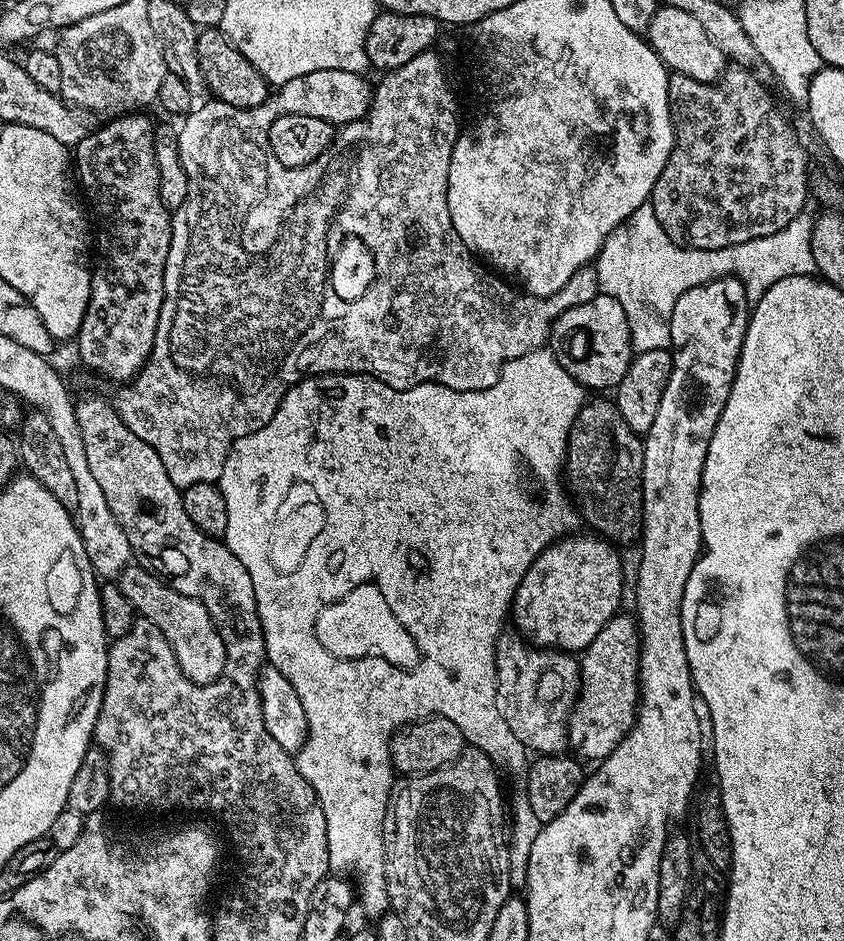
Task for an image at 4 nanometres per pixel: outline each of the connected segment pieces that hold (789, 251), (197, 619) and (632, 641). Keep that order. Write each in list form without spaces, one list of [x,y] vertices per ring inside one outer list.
[[[651,203],[638,206],[630,218],[626,218],[606,238],[600,255],[594,261],[598,274],[598,282],[603,295],[614,298],[618,306],[626,312],[626,322],[630,326],[632,347],[636,352],[668,348],[671,345],[670,318],[674,314],[674,302],[686,294],[686,290],[694,290],[694,286],[717,280],[723,276],[734,276],[742,282],[749,302],[755,302],[774,286],[774,282],[782,282],[787,276],[810,276],[816,272],[816,263],[812,253],[812,220],[801,214],[782,230],[772,236],[754,238],[750,242],[742,242],[725,248],[690,248],[683,244],[675,244],[668,237],[666,230],[658,222]]]
[[[138,563],[128,564],[122,574],[114,582],[122,590],[122,594],[134,606],[137,617],[148,620],[158,630],[162,630],[162,638],[170,642],[170,650],[174,650],[174,658],[186,678],[195,684],[212,684],[224,675],[224,667],[228,665],[228,645],[226,637],[216,623],[210,618],[206,606],[198,598],[190,598],[186,594],[178,594],[169,584],[164,583],[153,572],[147,572]]]
[[[613,614],[610,622],[596,632],[596,636],[589,640],[587,648],[583,649],[579,657],[580,662],[580,691],[572,705],[572,713],[568,715],[566,727],[568,729],[568,744],[577,757],[585,761],[599,762],[609,756],[622,742],[628,733],[638,707],[638,669],[640,666],[640,629],[633,617]]]

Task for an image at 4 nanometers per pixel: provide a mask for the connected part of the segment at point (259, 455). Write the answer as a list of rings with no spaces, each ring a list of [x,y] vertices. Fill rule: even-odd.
[[[551,347],[535,348],[530,354],[522,354],[522,358],[508,360],[500,368],[500,376],[494,382],[494,386],[483,388],[481,392],[459,392],[453,388],[447,388],[445,384],[431,383],[419,384],[413,388],[392,388],[382,378],[377,378],[371,374],[353,374],[341,372],[339,374],[329,374],[327,376],[310,376],[306,380],[299,382],[280,399],[278,410],[262,430],[254,430],[242,438],[238,438],[232,443],[232,449],[228,452],[226,466],[222,466],[222,474],[219,478],[220,492],[226,498],[226,510],[228,511],[228,521],[226,522],[226,534],[223,541],[228,545],[228,549],[246,566],[250,574],[250,582],[254,582],[254,594],[256,595],[256,609],[260,615],[260,625],[264,631],[264,650],[266,660],[273,668],[277,668],[294,686],[296,696],[300,699],[300,705],[304,711],[304,723],[306,725],[306,735],[295,753],[296,769],[306,778],[306,782],[315,790],[318,802],[322,806],[322,814],[326,816],[326,842],[328,843],[328,866],[333,873],[347,874],[354,881],[354,892],[358,897],[358,908],[361,908],[366,915],[371,918],[379,918],[389,911],[388,903],[388,883],[384,875],[386,874],[386,817],[390,812],[390,788],[388,792],[388,772],[392,765],[392,749],[390,741],[397,732],[406,724],[414,724],[417,720],[423,720],[430,716],[444,716],[458,730],[462,730],[465,741],[473,749],[485,752],[486,755],[496,765],[497,769],[503,770],[509,777],[514,778],[514,770],[510,770],[508,764],[520,764],[520,756],[512,756],[512,752],[520,752],[525,748],[514,734],[510,734],[510,726],[502,718],[502,714],[496,708],[496,639],[502,635],[502,629],[510,616],[512,601],[516,598],[516,591],[526,574],[526,570],[532,568],[534,558],[548,550],[549,544],[559,541],[561,538],[575,533],[576,527],[581,527],[582,517],[575,507],[570,503],[569,493],[562,483],[562,469],[566,464],[568,455],[568,436],[572,433],[572,427],[576,424],[576,419],[581,408],[586,403],[586,389],[573,376],[566,374],[558,362],[558,358],[552,352]],[[524,464],[528,468],[536,471],[536,485],[532,492],[528,489],[528,472],[524,469]]]

